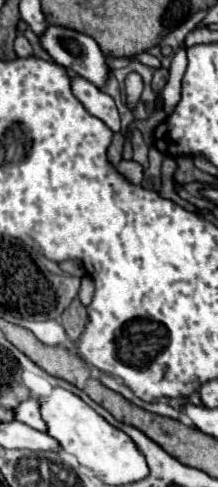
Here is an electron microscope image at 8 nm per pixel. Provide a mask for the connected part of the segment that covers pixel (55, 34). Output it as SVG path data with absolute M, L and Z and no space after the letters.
M51 25L41 37L41 45L65 69L71 69L73 73L89 79L97 87L107 83L107 57L99 49L97 41L89 35Z

